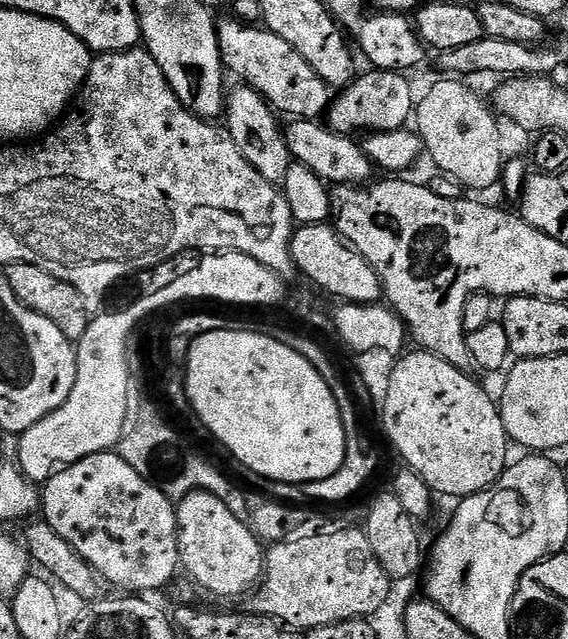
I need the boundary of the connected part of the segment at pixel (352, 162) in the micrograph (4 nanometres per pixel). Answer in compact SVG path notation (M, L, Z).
M291 119L285 125L284 131L286 151L297 163L308 166L308 170L312 170L319 178L325 180L327 185L362 186L371 179L369 176L376 172L376 166L368 158L365 147L359 141L357 144L354 141L357 139L353 135L335 132L322 122L296 119Z

